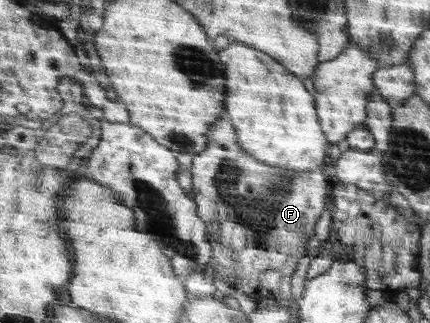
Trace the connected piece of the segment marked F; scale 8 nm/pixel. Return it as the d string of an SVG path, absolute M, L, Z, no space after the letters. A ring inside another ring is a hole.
M225 114L216 123L212 123L210 131L208 131L208 147L205 151L193 156L193 166L191 172L193 174L193 183L197 204L199 207L199 216L206 221L209 226L209 241L212 242L214 253L211 261L213 272L215 272L220 279L231 285L237 290L243 291L249 296L255 297L258 302L265 302L266 299L292 299L292 277L294 273L298 271L298 265L300 265L300 259L304 259L308 255L308 241L316 235L316 225L320 221L320 217L324 215L324 211L328 205L331 205L330 190L334 184L334 180L326 176L326 173L322 169L316 169L316 171L310 171L310 173L298 173L298 171L284 171L284 169L278 169L278 167L272 167L272 165L266 165L266 163L260 163L256 157L248 155L244 146L241 145L241 139L238 139L238 129L234 127L232 119Z

